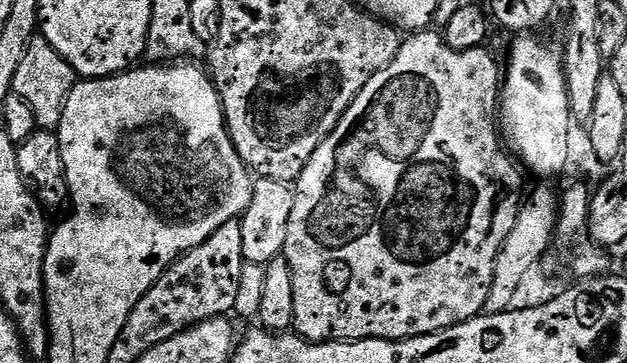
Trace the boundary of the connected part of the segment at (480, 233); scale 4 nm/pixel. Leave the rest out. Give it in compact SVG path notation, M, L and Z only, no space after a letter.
M425 30L409 35L407 39L401 43L398 54L394 58L394 62L390 62L390 66L378 70L378 74L374 74L374 78L370 78L370 82L366 82L366 86L362 86L358 98L354 98L354 102L348 107L346 114L342 114L338 126L330 135L328 135L328 137L326 137L322 142L322 146L318 146L318 150L314 150L310 162L304 167L299 178L294 181L294 195L296 201L294 202L294 210L290 210L290 226L286 230L286 246L282 253L282 255L288 259L288 265L292 271L292 281L294 282L295 335L301 336L303 340L312 340L315 344L321 344L327 340L365 340L366 338L405 340L406 338L414 338L415 336L421 336L422 334L441 332L455 324L461 324L467 320L472 320L475 316L481 315L481 313L487 309L490 282L494 282L494 262L498 258L498 254L502 250L506 238L510 238L510 230L514 230L514 222L518 222L522 197L526 192L524 180L520 177L521 169L518 167L517 161L506 151L506 144L502 139L501 129L498 127L498 109L500 107L500 97L502 95L502 64L501 61L499 64L488 51L489 49L487 47L482 47L475 48L474 50L466 50L465 52L455 52L455 50L444 41L443 35L436 30Z

